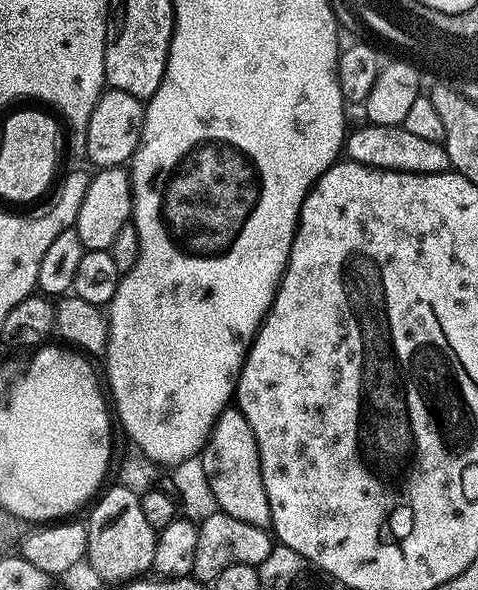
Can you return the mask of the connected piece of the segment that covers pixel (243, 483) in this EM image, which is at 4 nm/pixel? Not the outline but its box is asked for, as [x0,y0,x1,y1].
[198,406,272,529]

